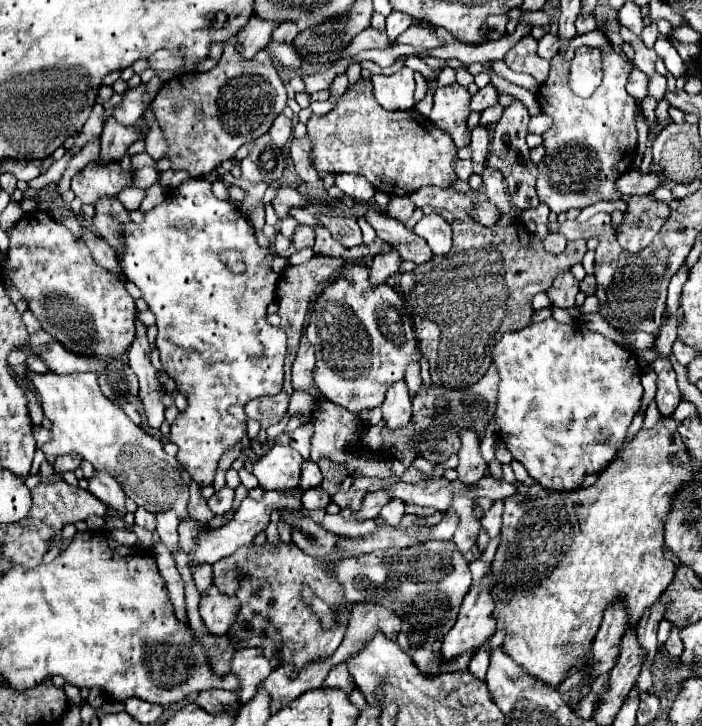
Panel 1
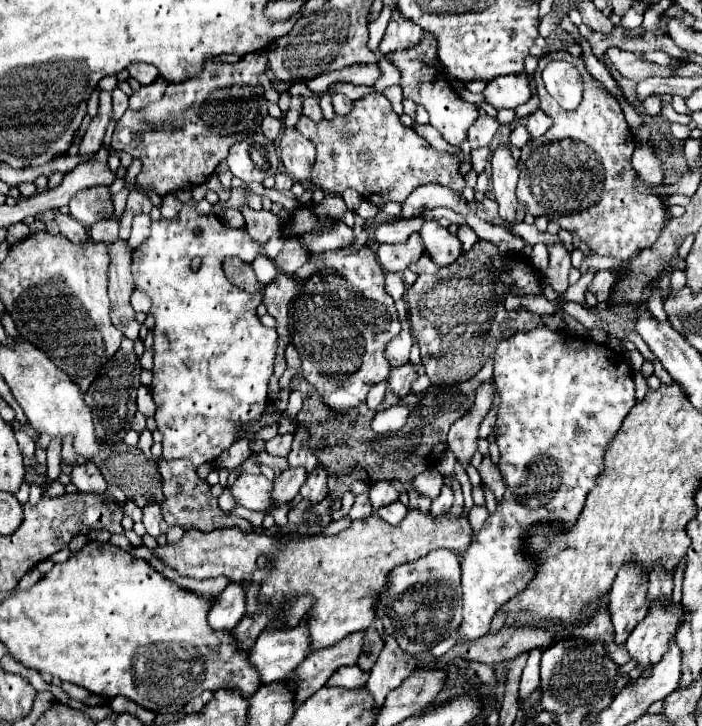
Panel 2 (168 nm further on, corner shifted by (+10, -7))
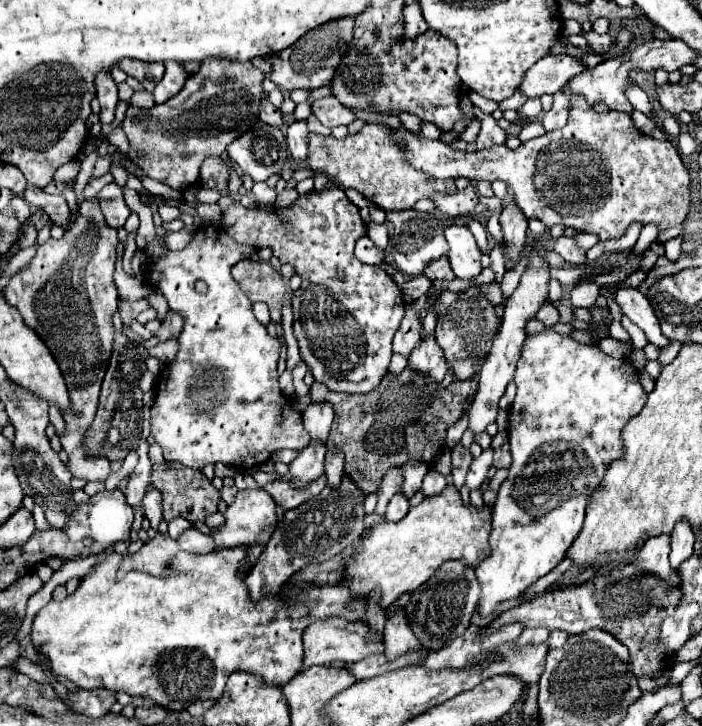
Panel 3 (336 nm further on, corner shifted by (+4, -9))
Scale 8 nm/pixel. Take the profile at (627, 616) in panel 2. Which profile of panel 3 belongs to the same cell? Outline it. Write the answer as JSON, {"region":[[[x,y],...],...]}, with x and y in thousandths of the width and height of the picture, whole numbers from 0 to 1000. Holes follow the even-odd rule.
{"region":[[[939,737],[933,742],[925,742],[910,762],[902,764],[896,773],[899,781],[905,781],[916,792],[930,792],[939,800],[947,800],[950,806],[967,806],[967,789],[956,787],[953,778],[953,737]]]}

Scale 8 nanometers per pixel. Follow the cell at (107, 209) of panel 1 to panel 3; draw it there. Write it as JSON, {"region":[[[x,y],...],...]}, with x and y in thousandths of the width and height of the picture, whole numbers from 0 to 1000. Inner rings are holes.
{"region":[[[195,412],[195,415],[170,415],[170,434],[172,434],[172,442],[178,450],[187,448],[187,442],[192,442],[192,437],[207,428],[212,423],[212,415],[209,412]]]}

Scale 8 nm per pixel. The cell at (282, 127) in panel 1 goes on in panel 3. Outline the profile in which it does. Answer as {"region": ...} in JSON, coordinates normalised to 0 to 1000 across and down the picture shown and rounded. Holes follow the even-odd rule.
{"region":[[[380,136],[375,139],[375,147],[372,147],[372,167],[375,169],[380,169],[380,172],[386,172],[386,175],[403,175],[403,156],[395,150],[395,147],[389,147]]]}

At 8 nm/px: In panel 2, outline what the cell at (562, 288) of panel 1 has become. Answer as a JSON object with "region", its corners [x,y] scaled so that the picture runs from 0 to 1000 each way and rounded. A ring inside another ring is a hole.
{"region":[[[799,335],[779,337],[779,346],[782,346],[782,368],[779,368],[776,379],[785,390],[785,395],[802,406],[808,398],[808,379],[813,371],[813,354]]]}

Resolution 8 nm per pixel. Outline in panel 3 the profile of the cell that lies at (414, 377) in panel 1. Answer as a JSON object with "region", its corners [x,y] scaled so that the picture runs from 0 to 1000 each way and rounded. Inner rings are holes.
{"region":[[[577,412],[577,437],[560,464],[560,486],[583,492],[600,470],[600,437],[588,426],[588,412]]]}

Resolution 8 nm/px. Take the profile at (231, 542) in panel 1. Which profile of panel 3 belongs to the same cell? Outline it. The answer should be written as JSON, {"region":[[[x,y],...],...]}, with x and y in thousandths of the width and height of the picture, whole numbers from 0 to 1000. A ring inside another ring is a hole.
{"region":[[[440,610],[412,640],[415,668],[420,674],[434,674],[440,665],[452,663],[460,654],[463,621],[463,610]]]}

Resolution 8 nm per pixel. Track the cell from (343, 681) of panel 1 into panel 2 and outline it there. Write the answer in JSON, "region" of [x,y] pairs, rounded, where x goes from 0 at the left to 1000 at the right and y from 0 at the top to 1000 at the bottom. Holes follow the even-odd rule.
{"region":[[[497,916],[497,919],[480,921],[480,924],[472,930],[472,935],[466,938],[466,944],[503,949],[503,946],[517,946],[523,935],[526,935],[526,924],[517,924],[511,916]]]}

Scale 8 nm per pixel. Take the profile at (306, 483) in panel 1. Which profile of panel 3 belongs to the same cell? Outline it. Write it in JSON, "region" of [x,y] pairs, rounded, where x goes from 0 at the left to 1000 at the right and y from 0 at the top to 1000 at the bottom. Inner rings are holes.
{"region":[[[446,555],[432,566],[432,585],[446,607],[466,607],[474,583],[474,566],[469,555]]]}

